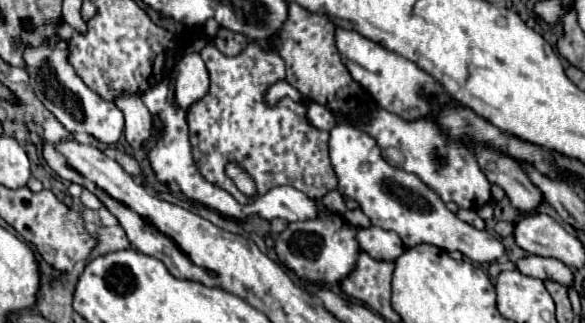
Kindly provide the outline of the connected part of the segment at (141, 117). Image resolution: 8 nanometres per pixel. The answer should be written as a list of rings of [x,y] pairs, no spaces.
[[[121,93],[113,99],[113,103],[121,109],[125,117],[125,139],[133,149],[139,149],[143,141],[151,137],[153,119],[149,109],[143,105],[139,95],[133,93]]]

